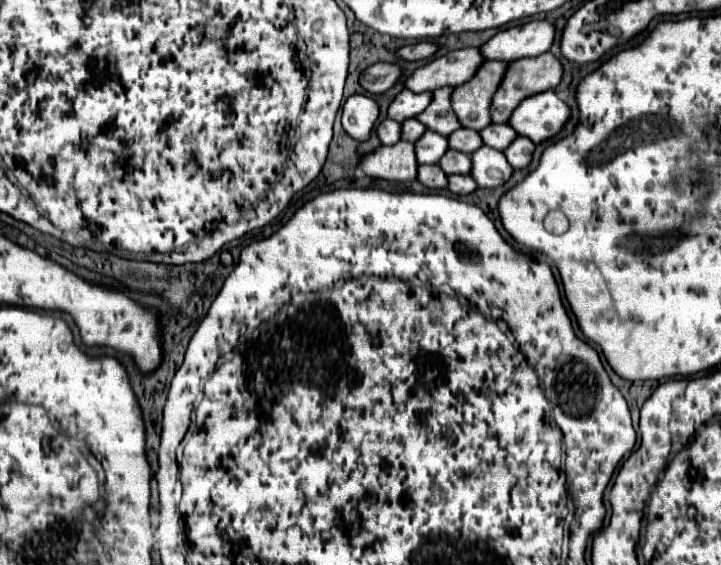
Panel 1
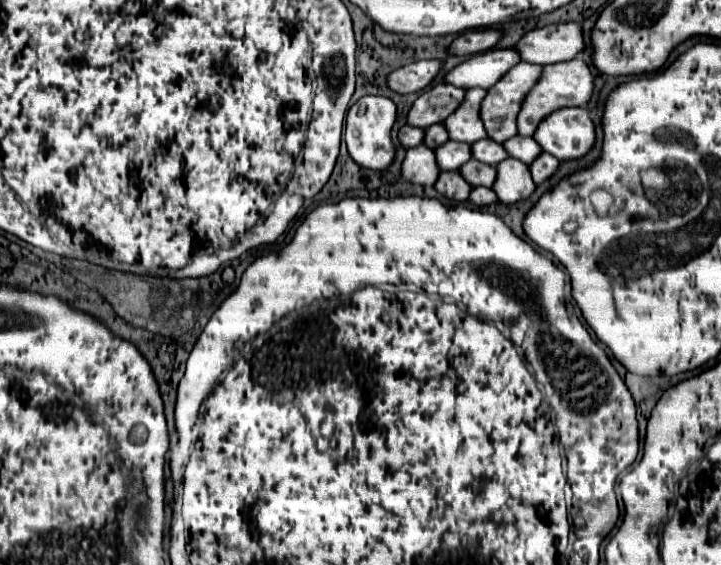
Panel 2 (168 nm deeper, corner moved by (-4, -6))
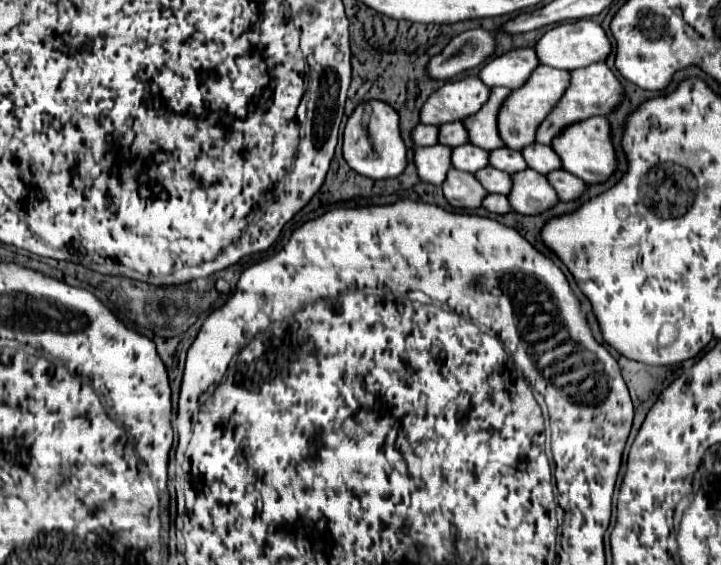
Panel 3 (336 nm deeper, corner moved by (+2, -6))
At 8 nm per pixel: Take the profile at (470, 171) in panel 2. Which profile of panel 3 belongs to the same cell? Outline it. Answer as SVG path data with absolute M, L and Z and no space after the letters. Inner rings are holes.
M485 167L483 171L479 171L479 177L477 177L483 187L489 191L489 193L501 193L501 195L509 195L511 193L511 187L513 187L513 179L511 175L495 169L495 167Z

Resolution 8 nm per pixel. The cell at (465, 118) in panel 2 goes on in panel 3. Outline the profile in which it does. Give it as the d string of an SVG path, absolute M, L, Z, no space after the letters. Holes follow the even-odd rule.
M495 87L495 95L491 95L487 105L483 105L483 111L479 111L479 115L473 115L471 119L465 119L467 131L471 131L471 143L483 147L485 151L495 151L499 147L505 147L503 139L499 137L497 115L509 95L511 89Z

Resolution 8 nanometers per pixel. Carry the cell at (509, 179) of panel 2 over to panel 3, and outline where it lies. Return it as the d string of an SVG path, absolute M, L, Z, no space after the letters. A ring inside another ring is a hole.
M529 169L511 177L515 177L515 187L509 199L517 213L541 215L559 203L559 197L545 175Z

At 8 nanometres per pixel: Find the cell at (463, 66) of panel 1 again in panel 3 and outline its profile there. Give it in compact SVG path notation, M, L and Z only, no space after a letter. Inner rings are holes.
M513 49L483 65L479 77L483 77L483 83L487 83L489 87L501 85L501 87L519 89L529 81L531 73L539 65L541 63L535 49Z

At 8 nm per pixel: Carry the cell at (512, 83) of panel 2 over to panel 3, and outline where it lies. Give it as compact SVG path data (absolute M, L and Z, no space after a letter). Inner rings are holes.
M543 65L543 67L539 67L539 71L535 71L535 75L531 75L531 83L527 83L527 87L521 87L521 91L513 91L511 99L507 99L507 103L503 105L503 111L499 113L499 133L501 133L501 139L505 141L505 145L509 149L523 151L523 147L529 147L531 143L535 143L539 125L547 119L547 115L559 103L559 99L565 95L569 85L571 85L569 71Z

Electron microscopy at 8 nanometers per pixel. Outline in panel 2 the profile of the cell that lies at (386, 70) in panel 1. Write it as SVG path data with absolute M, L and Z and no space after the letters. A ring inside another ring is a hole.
M417 61L399 67L387 75L387 87L395 93L407 95L427 87L439 71L439 61Z

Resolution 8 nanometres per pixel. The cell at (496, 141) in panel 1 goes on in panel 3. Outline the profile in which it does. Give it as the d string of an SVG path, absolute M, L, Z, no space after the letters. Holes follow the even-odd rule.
M533 143L531 147L523 149L523 157L527 159L527 165L541 175L547 175L555 169L561 169L561 159L551 147L543 147L539 143Z

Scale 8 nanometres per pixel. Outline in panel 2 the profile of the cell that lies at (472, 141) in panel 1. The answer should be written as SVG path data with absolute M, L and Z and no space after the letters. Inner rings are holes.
M479 139L477 143L471 145L471 151L473 151L473 159L487 163L487 165L497 165L501 159L509 157L503 145L493 143L491 139Z

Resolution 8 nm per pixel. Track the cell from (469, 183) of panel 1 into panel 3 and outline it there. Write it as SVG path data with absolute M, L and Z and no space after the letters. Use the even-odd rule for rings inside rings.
M487 195L487 201L483 201L483 207L487 211L499 213L499 215L505 215L505 213L513 211L513 207L511 207L511 203L505 195Z

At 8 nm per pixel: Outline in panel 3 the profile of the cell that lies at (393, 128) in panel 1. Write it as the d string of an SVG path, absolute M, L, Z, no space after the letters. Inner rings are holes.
M417 125L413 129L413 143L423 147L423 145L435 145L439 141L439 127L435 125Z

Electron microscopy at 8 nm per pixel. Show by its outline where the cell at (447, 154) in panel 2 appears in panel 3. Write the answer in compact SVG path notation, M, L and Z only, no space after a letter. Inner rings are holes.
M463 145L463 147L455 147L453 155L451 155L453 167L467 171L467 173L477 173L479 169L485 169L489 165L489 151L483 151L477 145Z

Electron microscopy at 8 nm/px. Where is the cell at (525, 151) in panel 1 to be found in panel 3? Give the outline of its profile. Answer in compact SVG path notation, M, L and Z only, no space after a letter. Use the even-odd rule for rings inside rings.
M563 169L549 173L547 179L549 179L549 183L555 187L555 191L559 193L559 197L561 197L563 201L575 201L575 199L579 199L579 197L585 193L585 189L587 189L587 183L585 183L585 181L581 181L579 177L571 175L571 173L563 171Z

